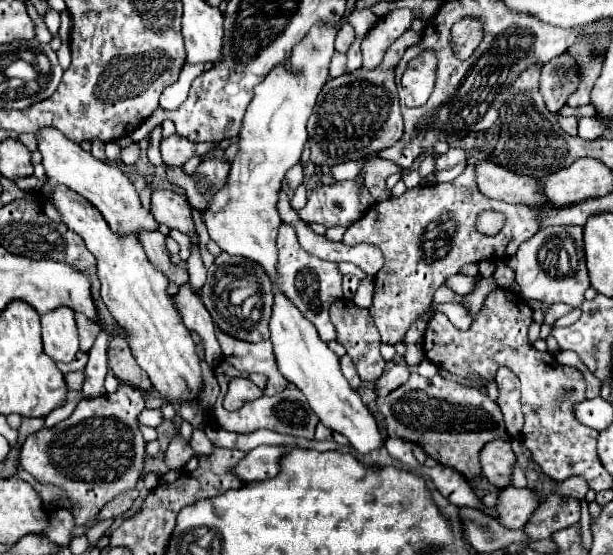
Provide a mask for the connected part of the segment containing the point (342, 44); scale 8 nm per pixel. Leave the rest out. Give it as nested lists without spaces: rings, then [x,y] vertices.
[[[345,23],[336,37],[335,50],[346,53],[350,44],[354,41],[355,36],[354,28],[349,23]]]

